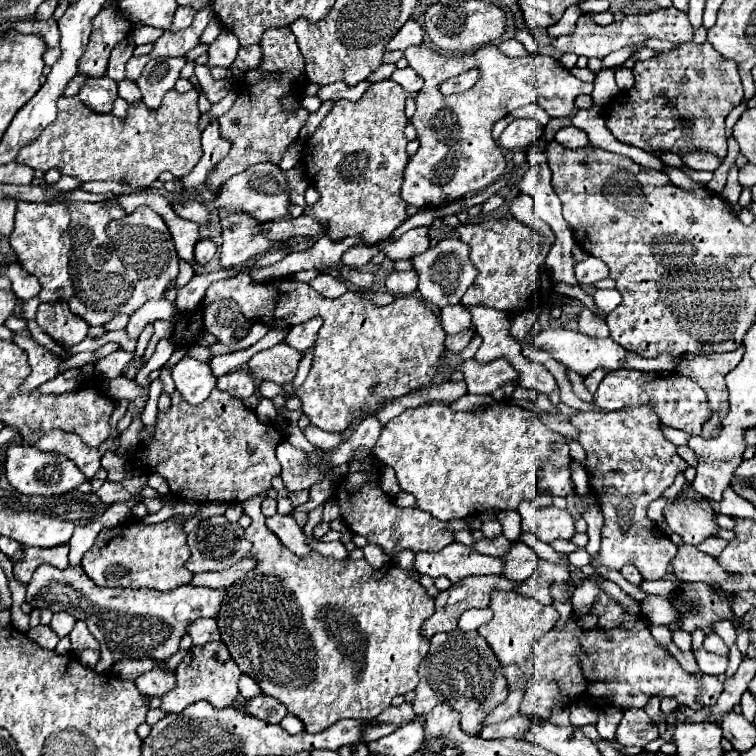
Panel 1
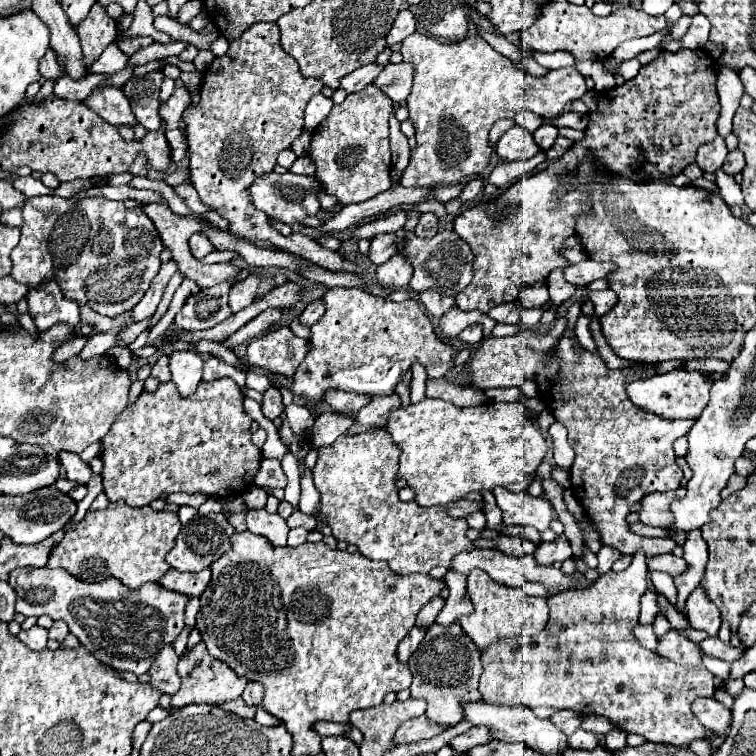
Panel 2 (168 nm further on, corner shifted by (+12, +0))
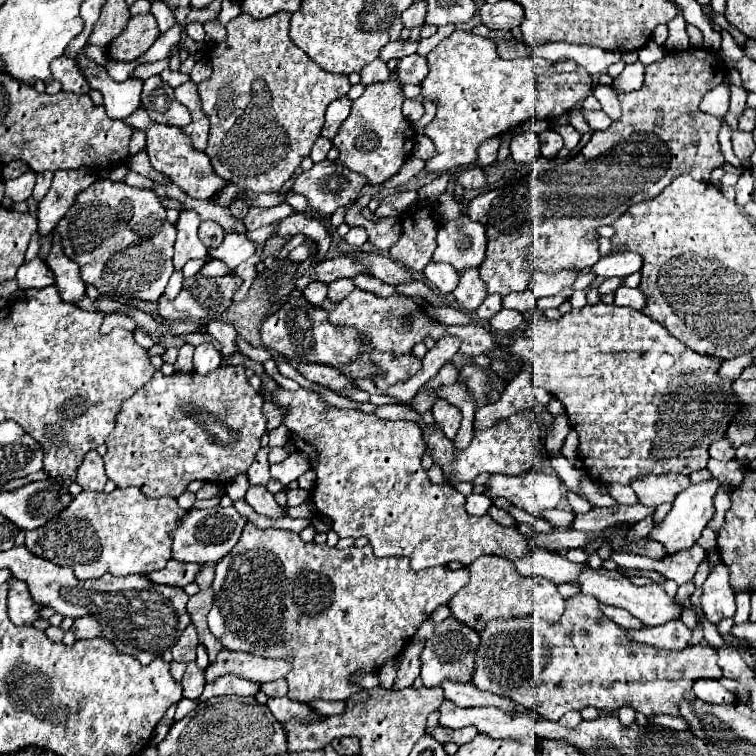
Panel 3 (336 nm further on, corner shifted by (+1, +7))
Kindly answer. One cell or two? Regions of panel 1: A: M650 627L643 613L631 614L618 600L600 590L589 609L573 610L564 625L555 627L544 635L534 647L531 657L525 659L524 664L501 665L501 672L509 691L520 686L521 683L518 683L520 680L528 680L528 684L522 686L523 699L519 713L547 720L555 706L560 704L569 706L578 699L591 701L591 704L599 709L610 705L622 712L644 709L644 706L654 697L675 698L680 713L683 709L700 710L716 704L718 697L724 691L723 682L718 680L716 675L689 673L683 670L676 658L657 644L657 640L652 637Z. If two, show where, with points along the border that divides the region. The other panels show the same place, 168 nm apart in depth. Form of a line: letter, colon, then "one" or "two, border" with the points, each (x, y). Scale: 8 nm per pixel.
A: one

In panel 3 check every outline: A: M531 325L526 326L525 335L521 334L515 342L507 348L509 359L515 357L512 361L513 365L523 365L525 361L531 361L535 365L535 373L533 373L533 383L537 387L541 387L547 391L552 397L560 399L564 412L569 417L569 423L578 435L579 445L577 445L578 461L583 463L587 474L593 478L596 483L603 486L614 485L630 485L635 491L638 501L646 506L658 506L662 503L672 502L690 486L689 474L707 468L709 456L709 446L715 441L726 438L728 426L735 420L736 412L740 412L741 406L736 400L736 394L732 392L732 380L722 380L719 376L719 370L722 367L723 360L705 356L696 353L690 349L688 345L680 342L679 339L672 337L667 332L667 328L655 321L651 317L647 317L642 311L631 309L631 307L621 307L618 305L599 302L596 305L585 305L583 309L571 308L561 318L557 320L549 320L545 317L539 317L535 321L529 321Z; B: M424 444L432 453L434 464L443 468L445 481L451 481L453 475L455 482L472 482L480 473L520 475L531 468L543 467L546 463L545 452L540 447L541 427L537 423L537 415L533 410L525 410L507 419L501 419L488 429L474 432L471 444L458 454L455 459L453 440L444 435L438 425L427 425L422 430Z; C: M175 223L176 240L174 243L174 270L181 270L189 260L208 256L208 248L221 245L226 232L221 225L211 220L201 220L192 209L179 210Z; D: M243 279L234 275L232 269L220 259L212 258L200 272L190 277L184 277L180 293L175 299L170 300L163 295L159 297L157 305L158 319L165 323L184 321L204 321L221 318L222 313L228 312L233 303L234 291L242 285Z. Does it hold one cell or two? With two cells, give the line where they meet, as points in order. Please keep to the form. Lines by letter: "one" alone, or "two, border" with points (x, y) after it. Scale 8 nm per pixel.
A: two, border (687, 476), (672, 471), (659, 474), (646, 472), (635, 477), (630, 484)
B: one
C: two, border (201, 220), (198, 224), (197, 236), (207, 248)
D: two, border (200, 272), (207, 276), (231, 273)

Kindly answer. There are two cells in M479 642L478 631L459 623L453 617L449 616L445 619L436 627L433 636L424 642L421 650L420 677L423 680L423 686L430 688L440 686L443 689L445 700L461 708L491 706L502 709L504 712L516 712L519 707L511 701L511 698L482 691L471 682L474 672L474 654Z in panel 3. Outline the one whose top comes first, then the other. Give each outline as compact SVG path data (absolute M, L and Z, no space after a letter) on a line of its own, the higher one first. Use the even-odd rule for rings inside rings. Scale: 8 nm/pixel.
M449 616L448 619L445 619L436 627L433 636L424 642L421 650L420 677L423 680L423 686L430 688L440 686L445 680L471 682L474 672L474 654L479 642L478 631L459 623L453 617Z
M445 680L440 687L443 689L445 700L461 708L491 706L504 712L516 712L519 708L511 698L482 691L472 682Z

